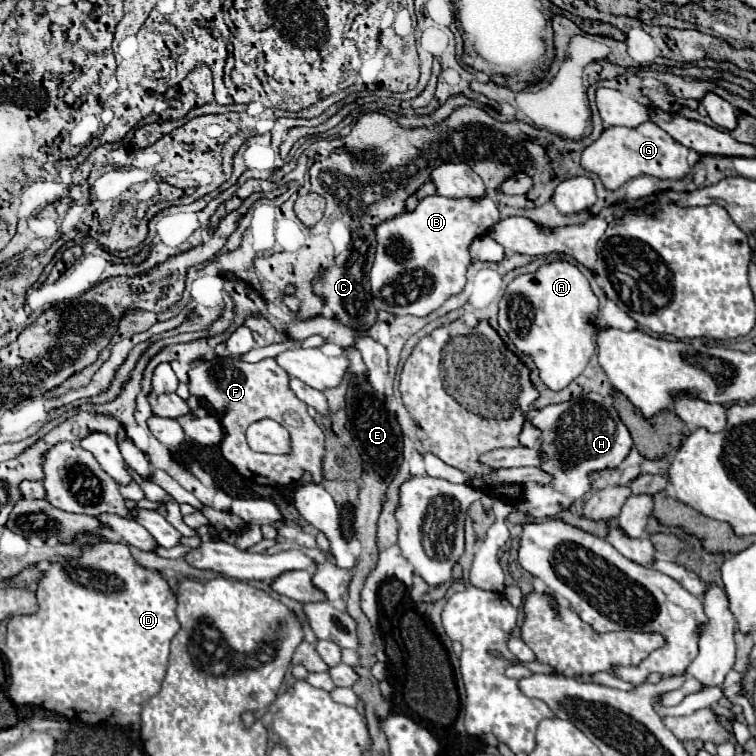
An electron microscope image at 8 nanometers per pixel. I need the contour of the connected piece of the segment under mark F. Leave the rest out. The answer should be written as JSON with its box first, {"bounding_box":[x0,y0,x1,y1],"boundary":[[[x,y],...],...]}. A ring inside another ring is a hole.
{"bounding_box":[190,356,326,486],"boundary":[[[210,356],[204,358],[204,364],[196,364],[190,368],[190,394],[204,398],[216,412],[218,418],[228,432],[226,438],[220,444],[222,456],[248,480],[254,480],[264,486],[288,486],[308,472],[312,476],[312,482],[320,484],[322,474],[322,462],[326,456],[324,448],[324,432],[314,422],[314,418],[308,414],[308,406],[296,398],[296,394],[290,388],[290,376],[276,364],[274,358],[266,358],[258,364],[238,362],[230,358],[218,358]],[[272,418],[278,420],[292,436],[290,452],[288,454],[262,454],[252,452],[252,448],[246,442],[246,430],[252,422]]]}

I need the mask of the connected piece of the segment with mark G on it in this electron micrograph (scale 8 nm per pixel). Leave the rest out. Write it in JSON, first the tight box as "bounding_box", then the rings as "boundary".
{"bounding_box":[582,122,690,192],"boundary":[[[646,122],[644,126],[640,126],[640,130],[628,130],[624,126],[606,128],[602,136],[582,152],[582,168],[586,172],[594,172],[602,180],[604,188],[612,192],[628,180],[644,174],[660,180],[682,180],[690,174],[686,156],[686,146],[676,142],[668,132],[664,132],[654,122]]]}

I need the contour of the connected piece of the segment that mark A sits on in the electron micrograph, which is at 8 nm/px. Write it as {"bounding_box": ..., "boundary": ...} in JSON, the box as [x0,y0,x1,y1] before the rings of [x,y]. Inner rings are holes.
{"bounding_box":[498,260,598,392],"boundary":[[[556,260],[534,274],[522,274],[510,282],[500,300],[498,324],[520,354],[534,360],[540,380],[554,392],[566,388],[582,374],[594,354],[598,298],[586,276],[574,262]]]}

